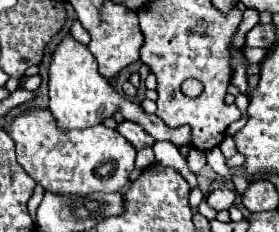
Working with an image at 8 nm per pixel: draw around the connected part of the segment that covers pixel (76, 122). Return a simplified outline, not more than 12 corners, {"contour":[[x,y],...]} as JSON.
{"contour":[[66,36],[50,64],[50,114],[60,130],[102,124],[116,112],[154,140],[190,146],[120,96],[88,48]]}

